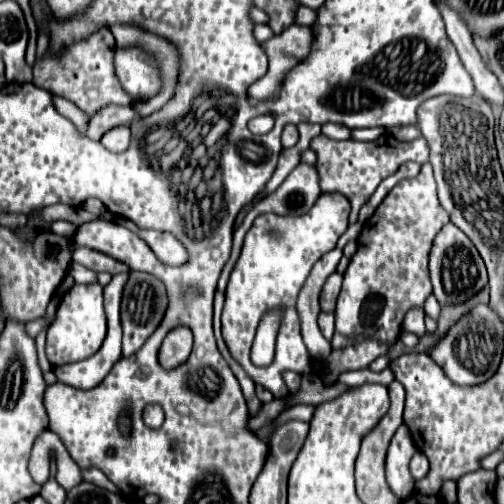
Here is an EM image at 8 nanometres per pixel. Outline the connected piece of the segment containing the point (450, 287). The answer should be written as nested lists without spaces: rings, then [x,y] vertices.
[[[448,222],[434,238],[434,244],[430,250],[430,280],[434,286],[434,296],[444,306],[466,302],[488,284],[486,266],[478,250],[468,240],[468,236],[460,228],[456,228],[452,222]]]

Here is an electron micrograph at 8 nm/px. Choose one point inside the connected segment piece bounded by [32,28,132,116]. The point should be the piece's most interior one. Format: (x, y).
(82, 72)

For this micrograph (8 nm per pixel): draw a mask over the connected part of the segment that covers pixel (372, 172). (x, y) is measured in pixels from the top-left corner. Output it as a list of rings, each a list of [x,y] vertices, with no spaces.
[[[324,134],[316,136],[310,142],[310,148],[318,154],[318,162],[316,162],[316,170],[320,172],[320,182],[324,192],[340,192],[344,194],[350,204],[352,204],[352,212],[350,212],[350,222],[358,220],[358,210],[362,208],[362,204],[372,196],[372,192],[376,190],[376,186],[388,178],[390,174],[394,174],[400,164],[414,160],[418,164],[428,162],[428,142],[424,142],[424,138],[412,140],[412,142],[400,142],[394,136],[382,136],[380,140],[374,142],[358,142],[358,140],[344,140],[344,142],[336,142],[326,138]]]

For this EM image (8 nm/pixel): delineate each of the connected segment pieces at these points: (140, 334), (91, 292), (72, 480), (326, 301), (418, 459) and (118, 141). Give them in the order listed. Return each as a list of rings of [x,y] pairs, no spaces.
[[[130,272],[128,288],[124,288],[124,300],[122,300],[122,328],[124,328],[124,356],[136,354],[144,342],[152,336],[152,332],[160,326],[164,320],[168,308],[168,294],[162,280],[158,280],[152,274],[144,272]]]
[[[74,284],[72,292],[68,290],[62,296],[62,302],[56,310],[56,322],[50,324],[46,336],[46,354],[52,366],[80,362],[92,356],[106,336],[106,314],[104,298],[100,284]]]
[[[44,430],[30,452],[28,470],[34,482],[44,484],[48,478],[54,478],[62,488],[72,488],[80,482],[80,468],[68,454],[64,442],[52,430]]]
[[[334,272],[324,288],[322,288],[322,294],[320,294],[320,308],[324,312],[334,312],[334,306],[336,306],[336,300],[338,300],[338,294],[340,294],[340,286],[342,286],[342,274]]]
[[[416,452],[410,460],[410,474],[412,478],[424,478],[428,472],[428,458],[422,452]]]
[[[114,128],[112,132],[108,132],[108,136],[104,136],[102,144],[110,152],[124,152],[130,146],[130,138],[132,138],[130,128]]]

